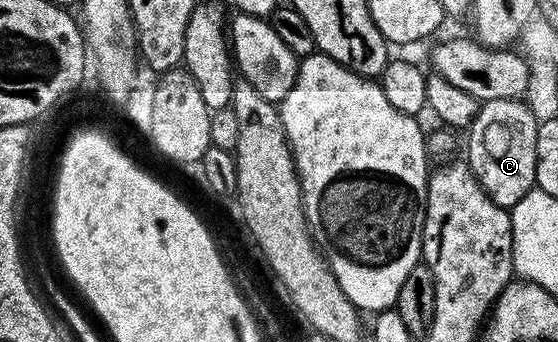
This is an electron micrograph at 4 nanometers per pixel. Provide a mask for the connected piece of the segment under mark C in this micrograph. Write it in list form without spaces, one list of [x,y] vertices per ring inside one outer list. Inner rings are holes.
[[[493,99],[480,104],[467,133],[469,141],[465,143],[465,161],[479,185],[498,206],[510,209],[536,186],[539,125],[524,100]]]

